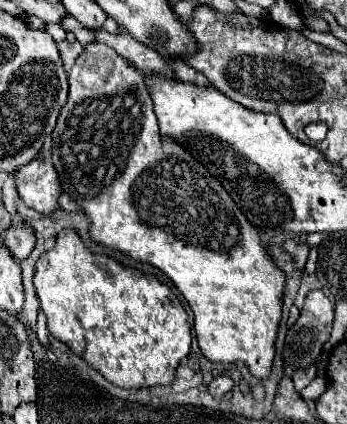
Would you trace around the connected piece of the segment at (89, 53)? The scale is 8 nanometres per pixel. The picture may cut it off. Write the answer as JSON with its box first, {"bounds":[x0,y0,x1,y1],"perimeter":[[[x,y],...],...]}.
{"bounds":[53,42,285,380],"perimeter":[[[93,42],[87,44],[85,50],[79,54],[79,58],[75,60],[71,72],[69,72],[69,100],[67,104],[61,108],[61,114],[57,118],[57,126],[53,130],[53,164],[59,172],[59,180],[61,180],[61,188],[65,194],[69,194],[91,218],[91,238],[97,240],[103,246],[109,248],[117,248],[125,254],[129,254],[135,260],[141,262],[149,262],[153,266],[157,266],[159,270],[163,270],[173,282],[175,286],[181,290],[181,294],[187,298],[193,316],[195,316],[195,336],[199,342],[199,348],[203,352],[205,358],[209,358],[211,362],[245,362],[249,372],[263,380],[269,376],[271,366],[273,366],[273,358],[275,358],[275,340],[277,340],[277,330],[279,330],[279,320],[281,320],[281,306],[283,306],[283,290],[285,290],[285,272],[273,262],[271,252],[267,250],[267,246],[261,242],[261,236],[257,232],[257,228],[241,214],[241,210],[237,208],[237,204],[233,202],[233,198],[229,196],[229,192],[225,188],[221,188],[221,182],[217,182],[217,178],[213,178],[209,174],[209,170],[197,162],[197,158],[193,158],[189,154],[189,150],[185,150],[179,142],[173,142],[173,138],[165,138],[159,132],[157,126],[157,118],[153,114],[153,102],[151,102],[151,94],[147,84],[143,84],[139,80],[141,74],[137,74],[137,70],[133,68],[133,64],[125,58],[121,58],[113,48]]]}

